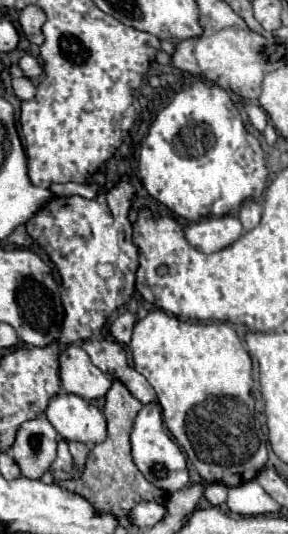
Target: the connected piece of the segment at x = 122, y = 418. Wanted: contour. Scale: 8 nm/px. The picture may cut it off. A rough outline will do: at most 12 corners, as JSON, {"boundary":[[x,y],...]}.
{"boundary":[[120,381],[106,393],[108,439],[70,491],[124,517],[168,501],[138,473],[130,433],[142,403]]}

